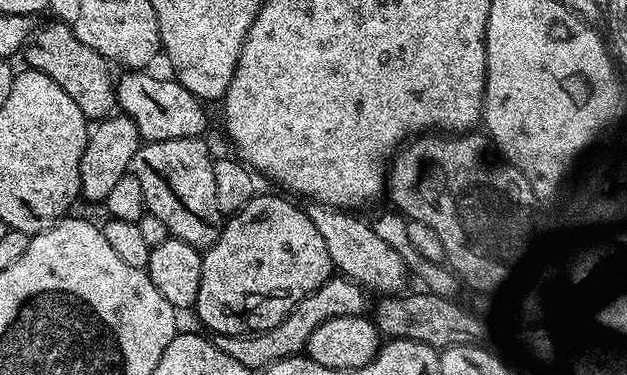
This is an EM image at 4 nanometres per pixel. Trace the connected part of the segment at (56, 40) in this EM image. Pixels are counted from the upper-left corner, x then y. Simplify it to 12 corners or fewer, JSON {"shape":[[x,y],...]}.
{"shape":[[47,23],[21,55],[53,77],[88,121],[116,110],[107,59]]}

